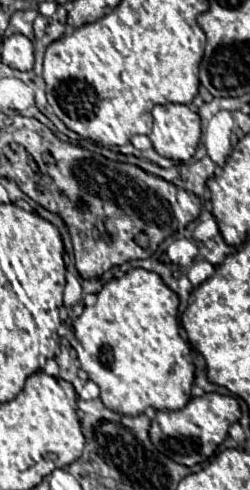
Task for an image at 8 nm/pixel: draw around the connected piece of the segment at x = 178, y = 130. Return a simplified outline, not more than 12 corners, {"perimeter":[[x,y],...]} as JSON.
{"perimeter":[[187,104],[153,108],[153,148],[191,160],[201,136]]}

